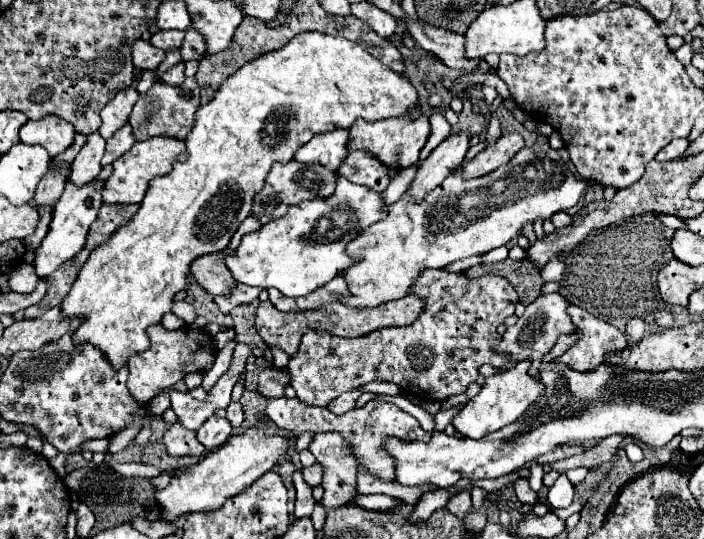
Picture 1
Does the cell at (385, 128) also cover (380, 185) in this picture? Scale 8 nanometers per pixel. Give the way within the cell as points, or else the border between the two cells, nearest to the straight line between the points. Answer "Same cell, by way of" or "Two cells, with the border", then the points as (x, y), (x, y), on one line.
Two cells, with the border (349, 152), (359, 151), (369, 153), (370, 155), (376, 156), (378, 158), (378, 161), (381, 161), (386, 167), (389, 168)

